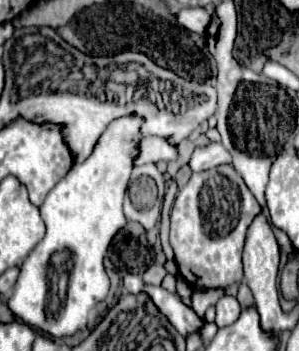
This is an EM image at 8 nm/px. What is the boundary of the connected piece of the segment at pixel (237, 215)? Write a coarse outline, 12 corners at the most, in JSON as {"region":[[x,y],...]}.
{"region":[[233,165],[193,173],[171,207],[179,273],[197,289],[243,279],[259,213]]}

